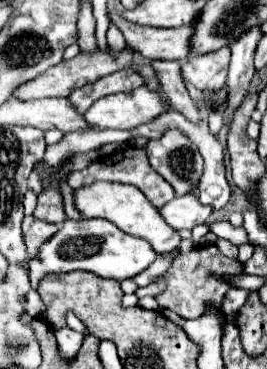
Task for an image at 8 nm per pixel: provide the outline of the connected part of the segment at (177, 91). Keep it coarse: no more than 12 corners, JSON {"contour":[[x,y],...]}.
{"contour":[[153,61],[171,105],[189,121],[201,121],[177,61]]}

